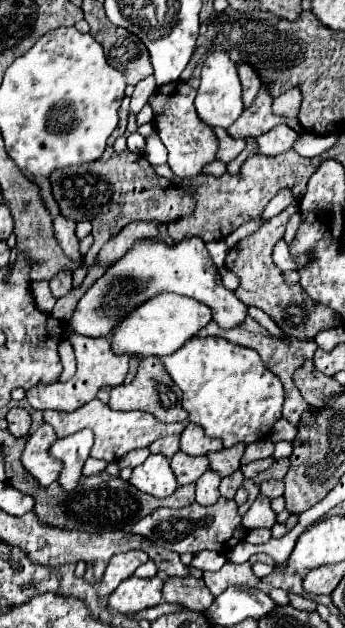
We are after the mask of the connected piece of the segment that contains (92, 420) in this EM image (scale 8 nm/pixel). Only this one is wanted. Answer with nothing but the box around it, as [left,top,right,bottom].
[44,398,184,462]

